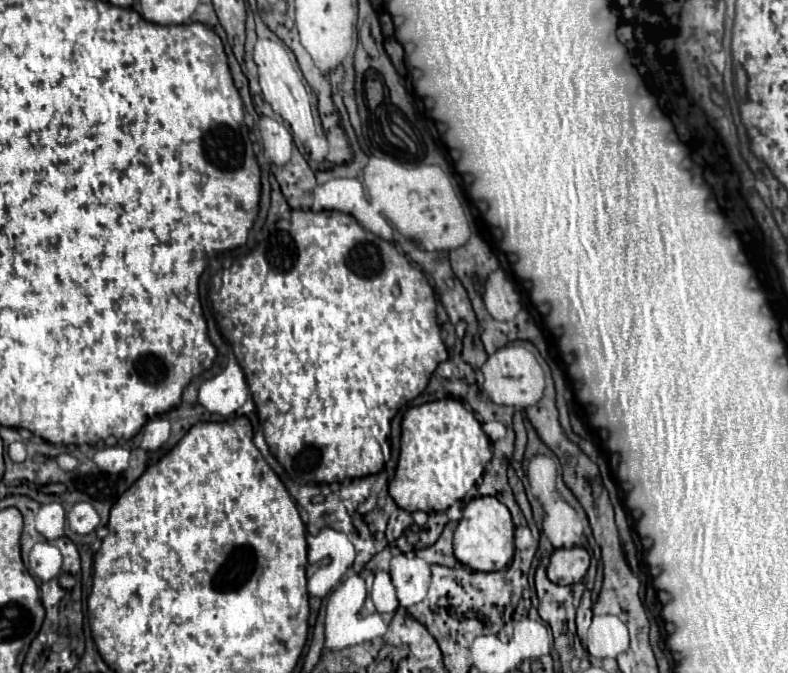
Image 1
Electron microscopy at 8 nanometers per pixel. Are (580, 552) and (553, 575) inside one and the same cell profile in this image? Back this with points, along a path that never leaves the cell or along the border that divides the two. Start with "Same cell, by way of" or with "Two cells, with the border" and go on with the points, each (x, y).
Same cell, by way of (564, 566)

